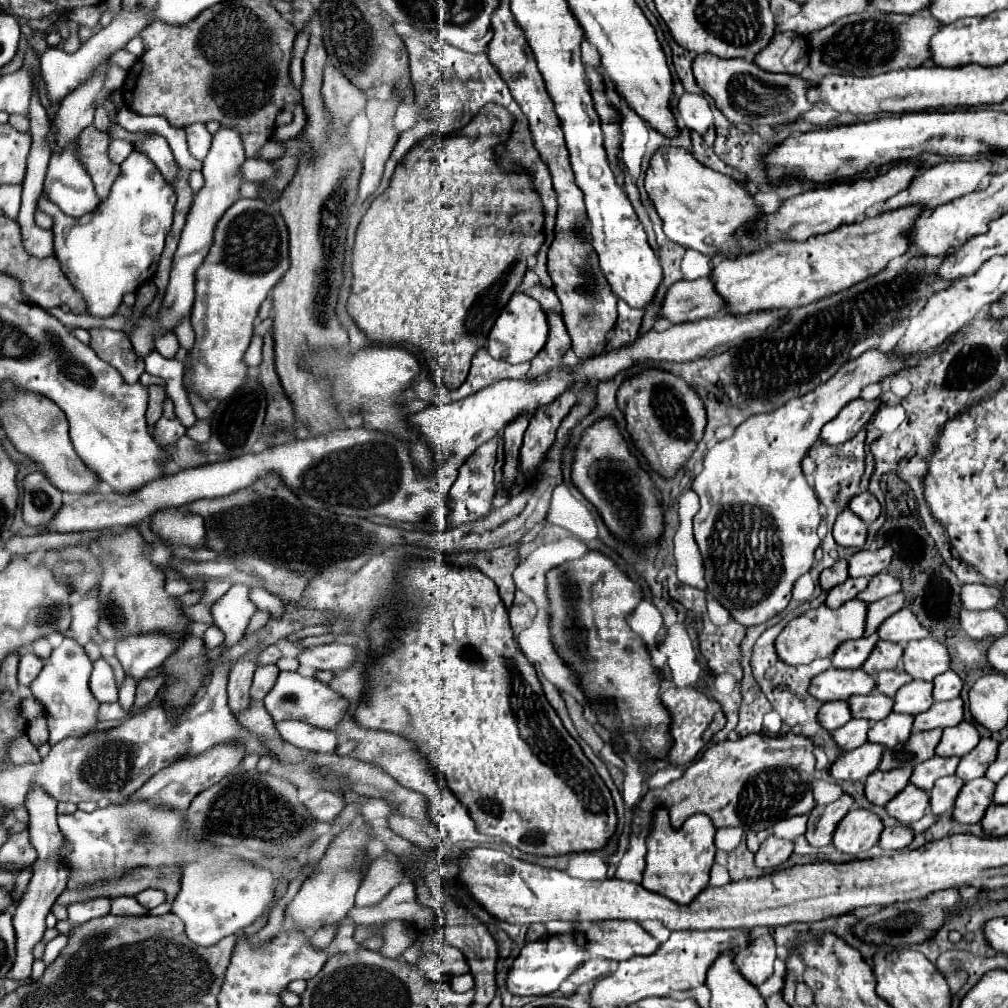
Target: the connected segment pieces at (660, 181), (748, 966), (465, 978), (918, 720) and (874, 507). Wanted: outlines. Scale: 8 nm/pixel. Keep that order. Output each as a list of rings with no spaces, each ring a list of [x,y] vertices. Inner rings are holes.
[[[660,146],[650,158],[644,184],[670,240],[710,258],[734,258],[758,250],[758,244],[748,234],[736,234],[740,226],[752,226],[760,214],[752,194],[730,176],[700,164],[688,150]]]
[[[770,934],[758,936],[746,948],[740,948],[738,954],[734,956],[734,962],[738,964],[742,976],[746,976],[746,980],[750,980],[756,986],[760,986],[764,980],[772,976],[774,960],[776,944]]]
[[[468,972],[468,974],[452,976],[446,984],[450,986],[450,990],[452,990],[452,992],[460,994],[460,992],[468,992],[468,990],[472,990],[472,988],[474,988],[474,978],[472,978],[472,974]]]
[[[954,698],[948,702],[934,702],[926,712],[914,716],[912,730],[934,730],[934,728],[948,728],[960,724],[964,718],[962,700]]]
[[[862,492],[850,500],[848,510],[852,510],[858,518],[862,518],[866,524],[870,524],[880,516],[880,502],[870,492]]]

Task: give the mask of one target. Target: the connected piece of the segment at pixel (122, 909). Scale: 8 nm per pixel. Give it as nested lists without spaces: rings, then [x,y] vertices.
[[[118,896],[110,900],[110,912],[112,914],[146,914],[148,910],[144,910],[136,898],[130,896]]]

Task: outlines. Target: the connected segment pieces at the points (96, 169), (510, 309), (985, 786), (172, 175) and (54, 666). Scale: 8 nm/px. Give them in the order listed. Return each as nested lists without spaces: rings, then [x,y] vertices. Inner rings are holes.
[[[88,126],[78,136],[78,148],[76,148],[78,158],[84,164],[86,172],[90,174],[100,200],[108,196],[110,186],[120,172],[120,166],[112,164],[108,158],[108,144],[110,144],[110,136],[106,132]]]
[[[516,292],[510,298],[510,302],[506,304],[506,308],[502,310],[502,314],[498,316],[498,320],[488,336],[488,352],[496,360],[504,360],[510,364],[530,362],[546,344],[546,336],[548,336],[546,312],[540,308],[540,304],[534,298],[530,298],[522,292]]]
[[[978,778],[972,780],[970,784],[964,784],[954,802],[952,818],[960,824],[978,824],[986,808],[992,804],[992,796],[994,784],[990,784],[990,780],[986,778]]]
[[[150,134],[148,138],[144,138],[142,142],[138,142],[134,148],[138,148],[140,152],[146,152],[146,156],[158,166],[158,170],[162,172],[164,180],[172,186],[178,174],[178,164],[172,156],[172,150],[166,142],[166,138],[158,136],[158,134]]]
[[[64,638],[64,642],[52,650],[50,658],[44,662],[42,672],[38,678],[30,684],[30,690],[36,700],[44,704],[48,726],[50,726],[50,744],[54,746],[58,740],[64,740],[68,736],[82,736],[92,728],[98,720],[98,700],[92,696],[88,688],[88,678],[92,672],[92,662],[86,656],[84,648],[72,640]]]

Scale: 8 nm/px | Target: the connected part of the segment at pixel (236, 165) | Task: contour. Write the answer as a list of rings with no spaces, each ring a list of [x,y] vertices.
[[[220,126],[218,132],[212,136],[212,146],[210,146],[208,156],[202,162],[204,164],[202,166],[202,174],[204,174],[206,184],[194,196],[192,208],[188,212],[186,226],[184,226],[182,236],[180,236],[178,250],[174,254],[174,264],[172,264],[172,272],[170,272],[170,284],[168,284],[168,290],[166,290],[166,304],[170,304],[170,312],[160,312],[158,320],[140,318],[138,326],[132,332],[128,332],[128,338],[130,338],[138,358],[144,358],[146,354],[150,354],[154,350],[154,338],[156,338],[156,334],[160,330],[174,332],[174,328],[180,322],[180,318],[190,314],[190,308],[192,308],[192,302],[194,302],[194,272],[196,272],[198,264],[204,262],[206,252],[210,250],[216,222],[222,218],[222,212],[226,212],[226,208],[230,208],[230,204],[238,196],[240,184],[242,184],[240,166],[242,166],[244,160],[246,160],[246,154],[244,154],[244,146],[242,146],[240,134],[236,130]]]

